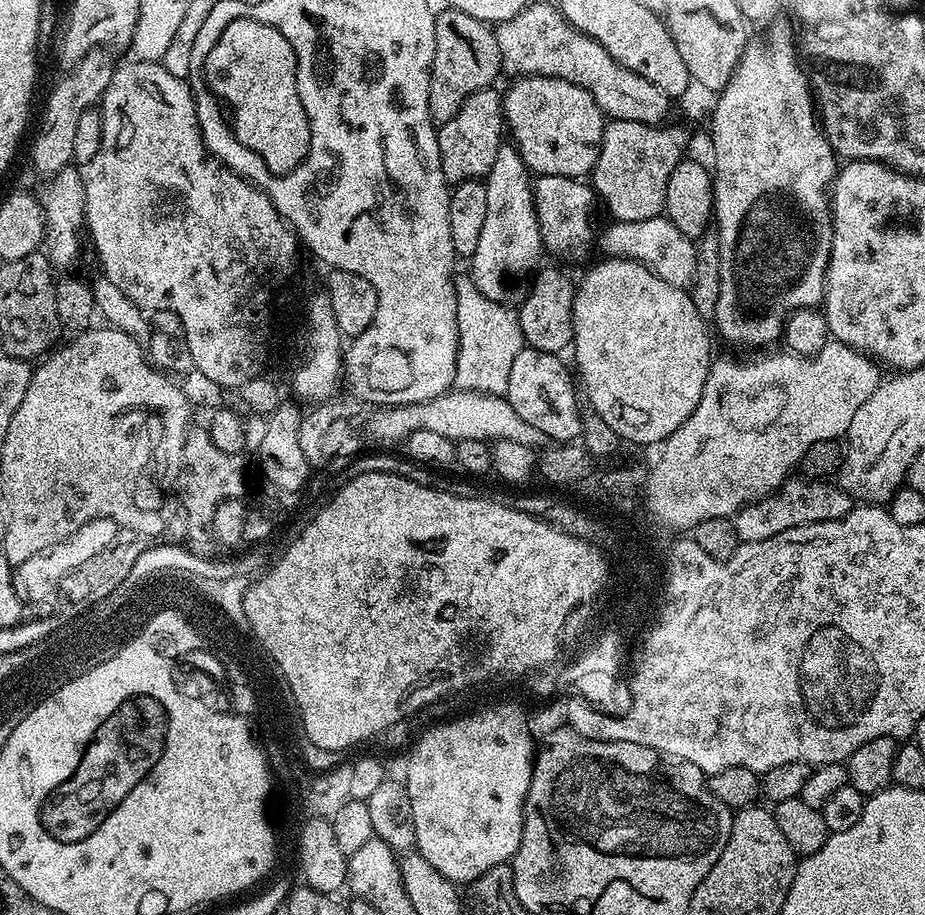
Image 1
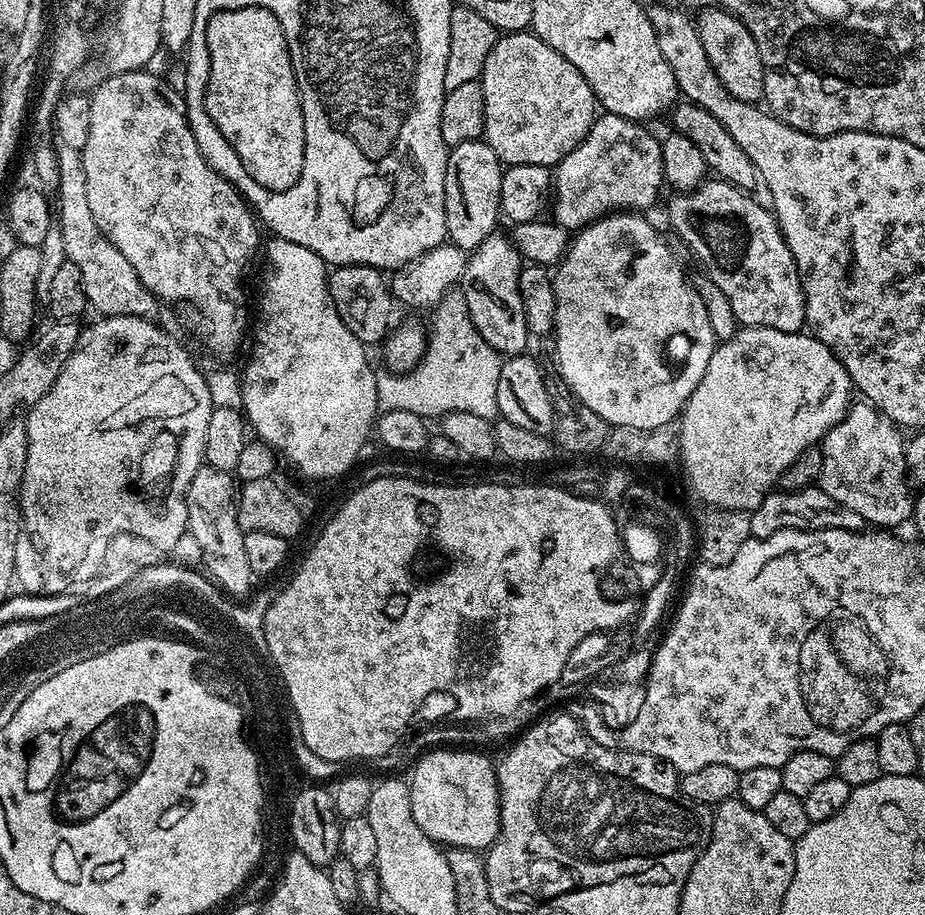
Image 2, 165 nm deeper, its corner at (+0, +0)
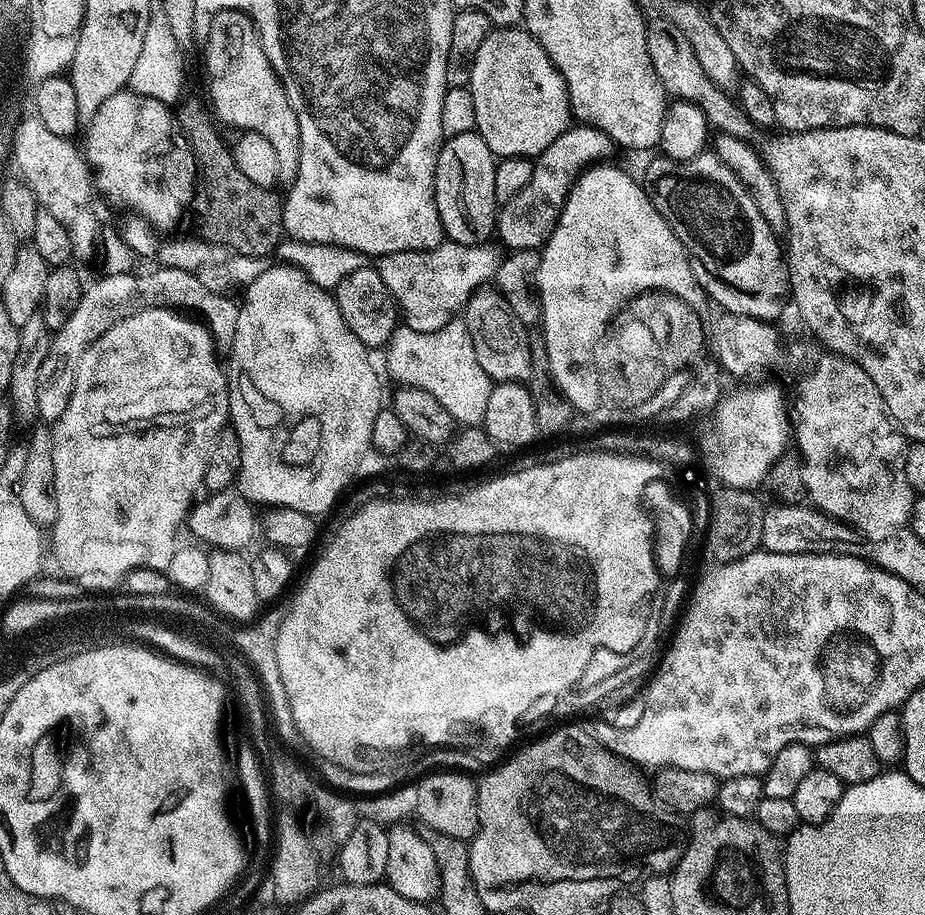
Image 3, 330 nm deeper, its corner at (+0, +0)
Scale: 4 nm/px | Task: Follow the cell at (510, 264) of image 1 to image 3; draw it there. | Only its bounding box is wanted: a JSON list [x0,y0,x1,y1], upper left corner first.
[462,290,532,384]

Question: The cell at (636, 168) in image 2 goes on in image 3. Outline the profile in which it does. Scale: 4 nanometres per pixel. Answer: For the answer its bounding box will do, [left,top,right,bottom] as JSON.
[495,126,614,252]

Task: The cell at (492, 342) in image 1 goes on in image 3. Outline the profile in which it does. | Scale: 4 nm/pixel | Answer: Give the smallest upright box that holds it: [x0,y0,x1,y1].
[386,318,494,426]

